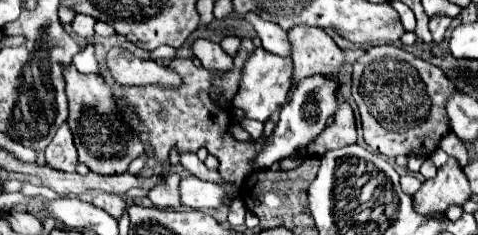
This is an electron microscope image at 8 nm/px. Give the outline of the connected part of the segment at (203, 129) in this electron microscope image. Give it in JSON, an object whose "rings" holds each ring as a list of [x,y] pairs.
{"rings":[[[242,39],[240,51],[234,57],[234,69],[230,73],[210,73],[204,67],[194,67],[194,63],[190,59],[172,59],[170,61],[170,69],[176,71],[182,79],[184,85],[178,89],[162,89],[162,87],[124,87],[124,95],[128,99],[128,103],[132,105],[132,109],[136,111],[136,115],[140,117],[140,121],[144,123],[144,127],[148,127],[150,131],[150,145],[154,147],[154,159],[158,163],[168,161],[168,153],[172,149],[172,145],[178,145],[180,153],[192,151],[196,153],[200,147],[206,147],[210,151],[210,155],[214,155],[218,159],[218,171],[224,177],[224,181],[234,183],[236,187],[242,185],[242,181],[246,179],[246,175],[254,169],[254,159],[258,157],[258,153],[262,149],[254,149],[254,143],[246,141],[246,143],[238,143],[232,139],[230,135],[230,113],[214,103],[208,97],[208,91],[212,85],[220,85],[224,89],[224,99],[232,99],[234,97],[234,83],[240,83],[240,73],[242,73],[242,63],[246,63],[246,59],[254,53],[254,43],[252,39]]]}

